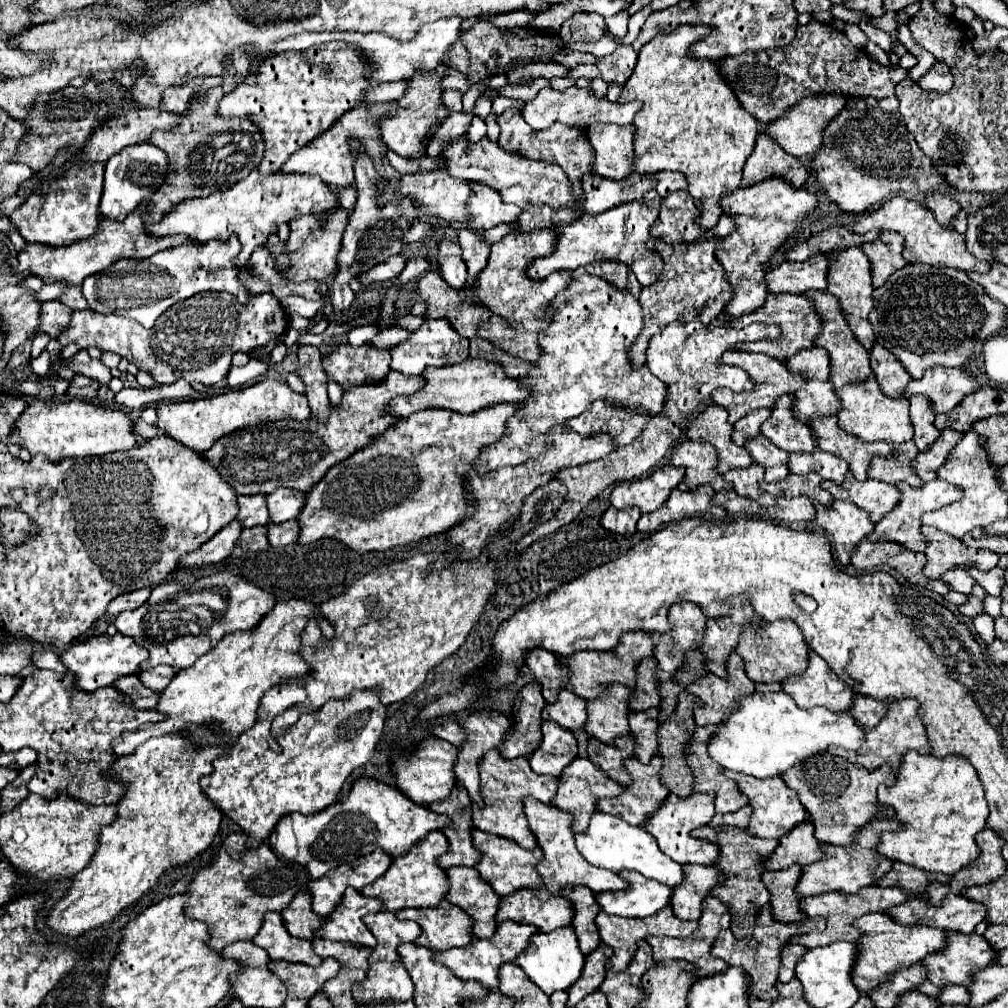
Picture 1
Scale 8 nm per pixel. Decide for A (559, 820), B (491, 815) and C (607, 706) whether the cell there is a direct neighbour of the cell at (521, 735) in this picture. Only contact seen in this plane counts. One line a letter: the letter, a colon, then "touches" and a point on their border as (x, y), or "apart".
A: apart
B: touches (508, 757)
C: apart

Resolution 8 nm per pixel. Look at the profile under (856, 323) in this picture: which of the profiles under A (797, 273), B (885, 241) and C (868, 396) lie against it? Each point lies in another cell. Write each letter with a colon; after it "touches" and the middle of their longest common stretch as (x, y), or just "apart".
A: touches (827, 276)
B: touches (871, 266)
C: apart

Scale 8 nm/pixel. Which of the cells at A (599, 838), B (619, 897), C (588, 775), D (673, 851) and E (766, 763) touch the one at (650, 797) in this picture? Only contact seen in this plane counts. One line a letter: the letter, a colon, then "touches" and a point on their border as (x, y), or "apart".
A: touches (620, 816)
B: apart
C: touches (609, 797)
D: touches (658, 809)
E: apart

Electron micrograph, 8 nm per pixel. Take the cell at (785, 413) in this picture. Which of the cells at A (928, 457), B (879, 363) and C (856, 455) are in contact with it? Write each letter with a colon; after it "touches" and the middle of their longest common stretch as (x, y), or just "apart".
A: apart
B: apart
C: touches (815, 435)

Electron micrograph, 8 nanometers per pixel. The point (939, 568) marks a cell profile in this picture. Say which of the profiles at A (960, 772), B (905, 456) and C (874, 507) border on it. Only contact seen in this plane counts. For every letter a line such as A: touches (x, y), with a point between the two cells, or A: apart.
A: apart
B: apart
C: apart

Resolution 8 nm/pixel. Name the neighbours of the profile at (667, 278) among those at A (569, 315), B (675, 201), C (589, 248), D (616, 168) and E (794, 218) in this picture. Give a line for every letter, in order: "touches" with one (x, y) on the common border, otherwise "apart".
A: touches (638, 335)
B: touches (673, 242)
C: touches (661, 259)
D: apart
E: touches (724, 272)

